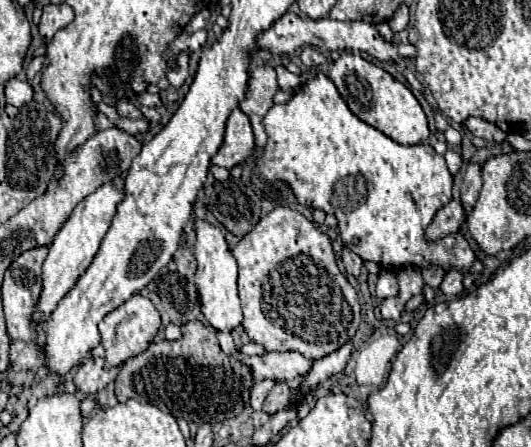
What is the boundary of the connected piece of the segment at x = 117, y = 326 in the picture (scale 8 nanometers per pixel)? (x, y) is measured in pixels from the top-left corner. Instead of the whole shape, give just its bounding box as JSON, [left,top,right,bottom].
[99,294,161,366]

